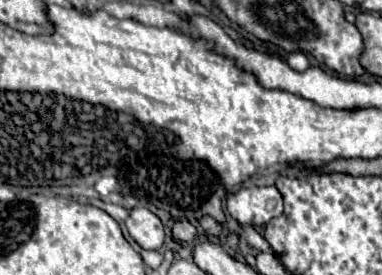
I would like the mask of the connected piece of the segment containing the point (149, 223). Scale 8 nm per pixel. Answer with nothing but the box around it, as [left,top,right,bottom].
[125,209,165,249]

